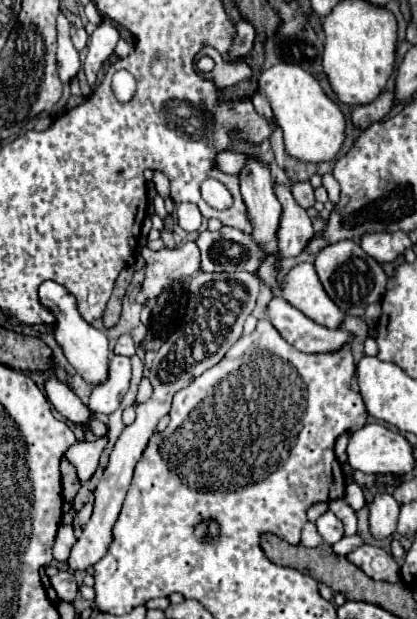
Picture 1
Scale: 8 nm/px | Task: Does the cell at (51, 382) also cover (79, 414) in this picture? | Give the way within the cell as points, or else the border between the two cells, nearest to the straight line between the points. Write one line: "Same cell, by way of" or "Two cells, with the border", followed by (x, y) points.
Same cell, by way of (63, 399)

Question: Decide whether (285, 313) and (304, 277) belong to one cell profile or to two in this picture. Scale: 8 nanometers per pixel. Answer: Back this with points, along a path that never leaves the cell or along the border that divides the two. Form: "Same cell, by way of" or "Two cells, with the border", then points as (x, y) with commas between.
Two cells, with the border (281, 296), (292, 307), (296, 307), (298, 311), (304, 313), (306, 317), (315, 321), (318, 325), (323, 325), (328, 327), (328, 329), (341, 328)

